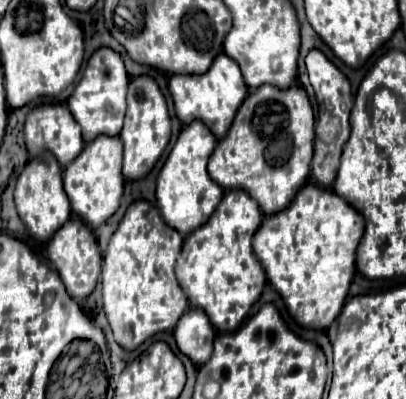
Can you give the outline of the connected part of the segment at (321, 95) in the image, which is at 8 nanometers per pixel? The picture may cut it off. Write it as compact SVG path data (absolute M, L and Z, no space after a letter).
M312 48L306 54L306 68L310 76L310 84L314 86L316 100L318 100L318 120L316 120L316 138L314 138L314 160L312 160L312 176L322 188L330 188L336 178L338 162L346 138L350 136L350 108L352 108L352 90L348 78L326 58L326 54L318 48Z

